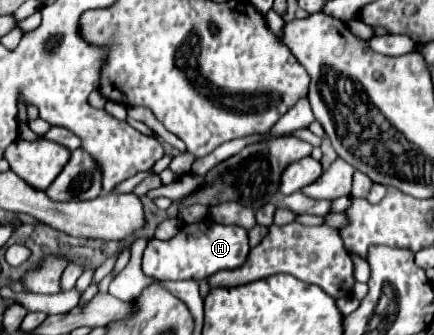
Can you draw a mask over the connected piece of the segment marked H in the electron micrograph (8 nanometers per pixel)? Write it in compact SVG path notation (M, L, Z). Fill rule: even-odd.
M200 220L196 224L182 224L178 234L170 240L152 238L142 254L142 272L154 280L204 280L220 270L232 270L246 262L250 252L248 232L236 224L218 224L214 220Z

